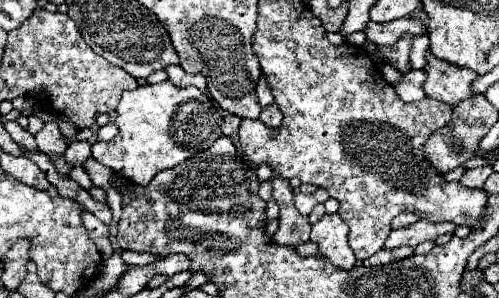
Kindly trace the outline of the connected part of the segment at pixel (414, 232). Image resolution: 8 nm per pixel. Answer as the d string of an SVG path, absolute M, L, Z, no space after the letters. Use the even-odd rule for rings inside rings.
M417 221L409 227L403 229L395 229L389 233L385 247L387 249L395 249L401 245L411 245L417 247L423 241L433 241L443 233L453 233L457 229L455 223L431 223L431 221Z

